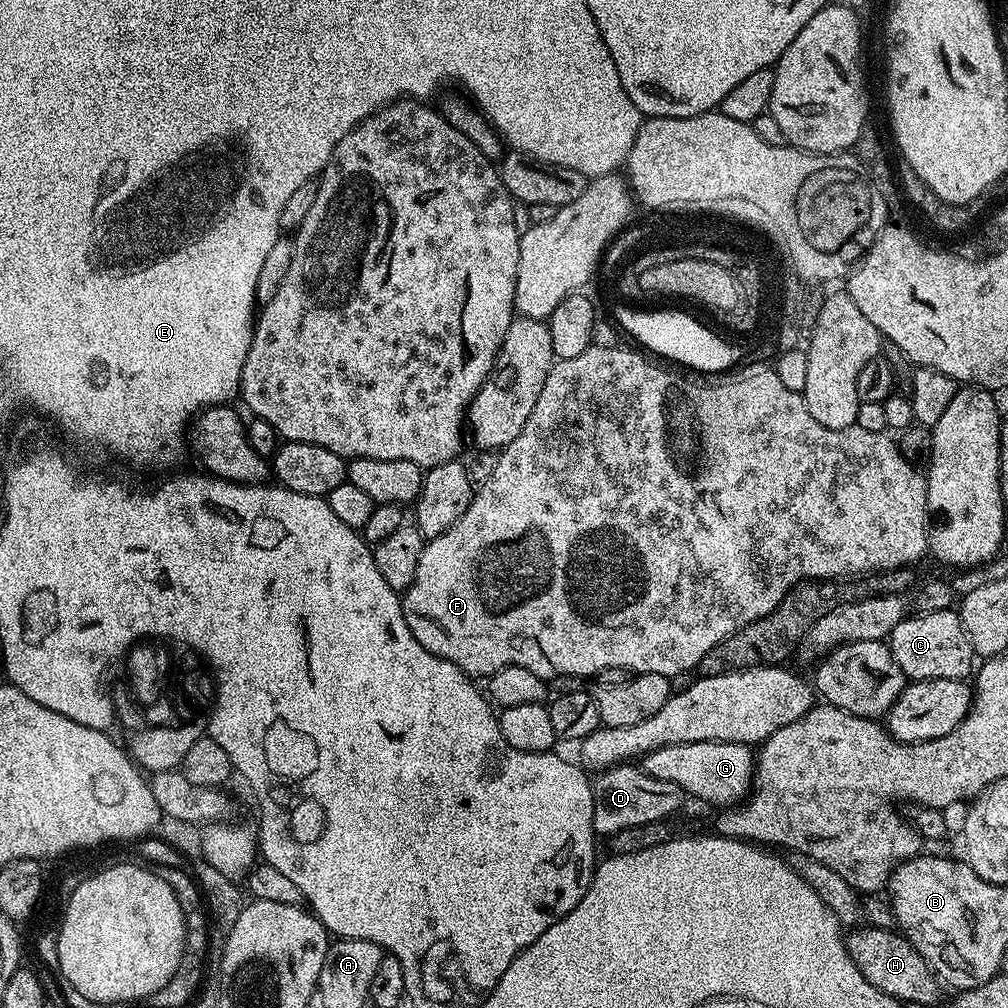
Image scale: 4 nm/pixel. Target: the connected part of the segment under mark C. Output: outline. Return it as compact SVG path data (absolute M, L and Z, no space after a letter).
M959 611L922 612L921 616L905 615L898 626L894 626L890 637L892 657L904 671L905 677L912 682L938 678L967 681L974 672L974 653L970 638L960 621Z

